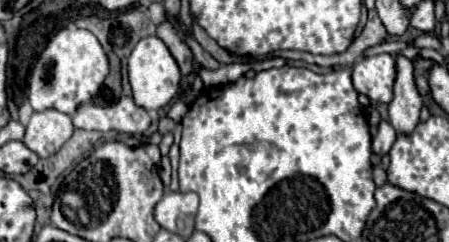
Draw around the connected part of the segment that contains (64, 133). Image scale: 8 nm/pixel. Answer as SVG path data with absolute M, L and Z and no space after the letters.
M57 110L35 112L25 130L25 146L39 158L51 158L73 134L71 116Z

